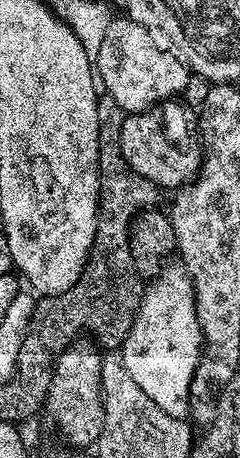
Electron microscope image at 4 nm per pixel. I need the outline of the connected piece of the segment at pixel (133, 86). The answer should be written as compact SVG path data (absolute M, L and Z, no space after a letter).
M115 16L108 23L108 32L104 35L96 62L96 77L105 96L116 99L123 114L129 115L182 95L178 93L185 91L192 74L180 61L177 52L170 47L161 49L159 38L151 30L130 20L129 16L121 16Z

